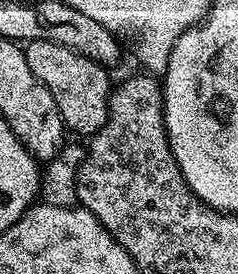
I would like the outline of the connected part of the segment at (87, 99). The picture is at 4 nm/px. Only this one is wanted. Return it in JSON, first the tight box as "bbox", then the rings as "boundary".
{"bbox":[24,40,112,135],"boundary":[[[32,40],[25,43],[24,49],[32,76],[36,76],[36,80],[40,80],[48,92],[52,92],[52,100],[67,131],[71,135],[95,134],[108,120],[112,93],[111,71],[96,64],[96,60],[88,60],[88,56],[80,52],[72,52],[72,48],[64,48],[64,44],[52,44],[52,40]]]}

